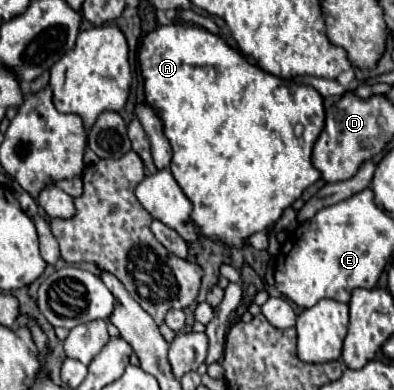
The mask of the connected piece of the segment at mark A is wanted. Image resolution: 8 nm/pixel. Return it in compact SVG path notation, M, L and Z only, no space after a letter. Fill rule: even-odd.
M173 22L173 24L167 24L167 26L159 26L155 30L151 30L143 42L141 42L141 50L139 50L139 66L141 66L141 76L145 80L145 100L147 104L157 112L157 116L161 118L163 122L163 132L173 148L173 160L171 160L171 172L177 180L177 184L181 186L181 190L185 192L185 196L191 200L193 204L193 212L191 212L191 218L193 222L201 228L201 232L207 236L207 238L217 238L221 240L225 246L245 246L245 240L255 234L255 232L261 232L261 230L267 230L269 226L273 226L279 216L283 214L283 210L287 206L291 206L299 196L301 192L313 184L315 180L319 180L319 170L315 170L315 166L311 164L311 150L313 150L313 144L317 140L317 136L321 134L323 126L325 126L325 108L323 108L323 96L313 88L313 86L307 86L307 84L295 84L291 80L285 80L285 78L277 78L273 74L267 74L263 72L261 68L249 64L243 54L239 54L239 50L235 50L233 46L229 46L221 36L205 30L205 28L199 28L199 26L189 26L189 24L183 24L183 22ZM301 122L305 126L301 138L297 140L297 136L293 134L293 126Z

